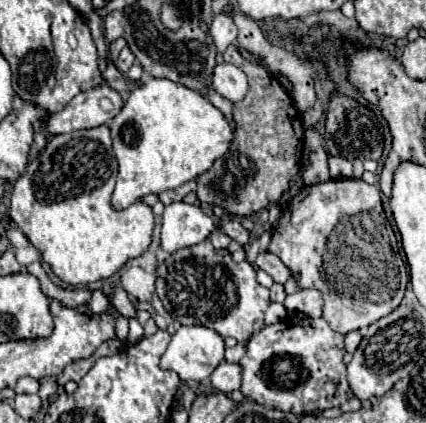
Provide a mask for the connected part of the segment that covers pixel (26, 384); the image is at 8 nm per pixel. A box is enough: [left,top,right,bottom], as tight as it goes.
[16,377,40,394]

